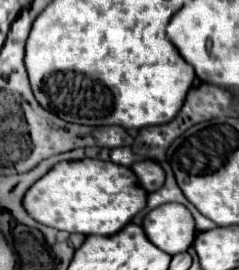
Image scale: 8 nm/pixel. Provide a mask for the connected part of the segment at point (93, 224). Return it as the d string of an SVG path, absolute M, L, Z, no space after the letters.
M77 160L59 162L41 180L37 180L25 192L23 208L33 220L55 230L65 230L69 234L77 232L83 236L111 236L145 208L145 200L147 192L141 190L131 168L103 160Z

